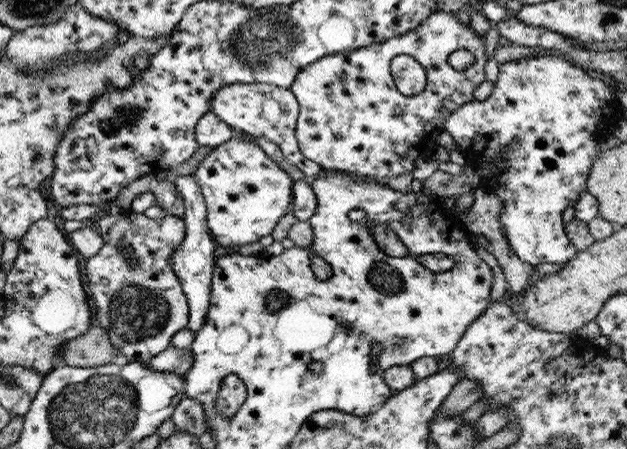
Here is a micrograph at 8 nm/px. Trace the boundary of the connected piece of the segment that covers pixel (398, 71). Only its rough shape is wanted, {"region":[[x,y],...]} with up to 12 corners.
{"region":[[393,56],[389,67],[398,92],[424,88],[424,69],[411,56]]}

